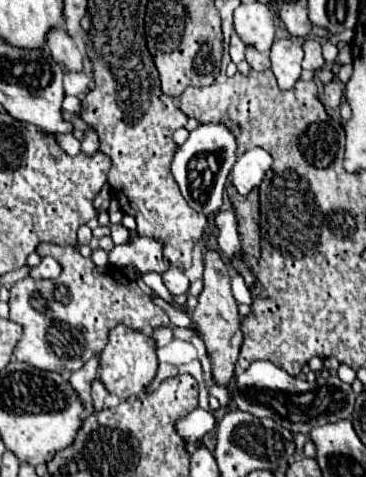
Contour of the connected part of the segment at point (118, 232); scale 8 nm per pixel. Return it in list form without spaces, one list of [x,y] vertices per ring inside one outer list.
[[[111,224],[111,238],[115,244],[125,244],[129,240],[129,230],[123,224]]]

